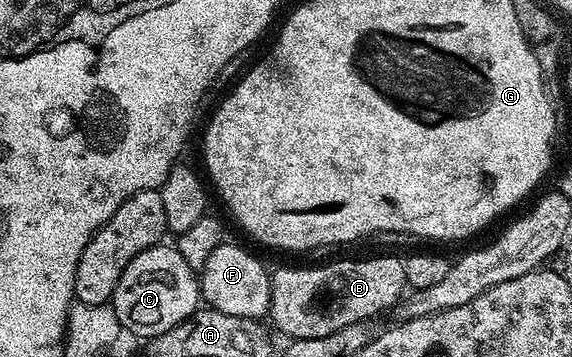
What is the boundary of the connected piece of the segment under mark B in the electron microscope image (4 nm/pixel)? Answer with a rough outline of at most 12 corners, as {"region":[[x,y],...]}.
{"region":[[403,258],[270,273],[269,320],[320,339],[403,300]]}

